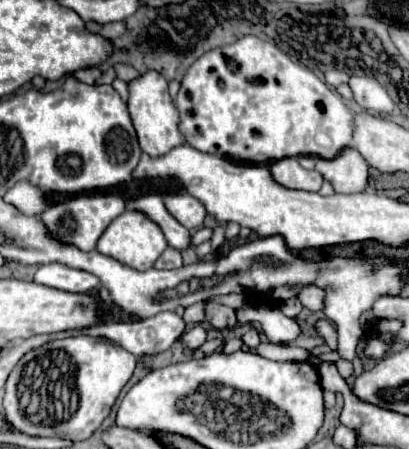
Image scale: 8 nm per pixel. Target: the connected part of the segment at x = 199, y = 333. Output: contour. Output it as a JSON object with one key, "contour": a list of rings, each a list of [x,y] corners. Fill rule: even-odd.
{"contour":[[[194,326],[182,336],[182,346],[186,352],[198,350],[204,342],[206,342],[206,330],[202,326]]]}

